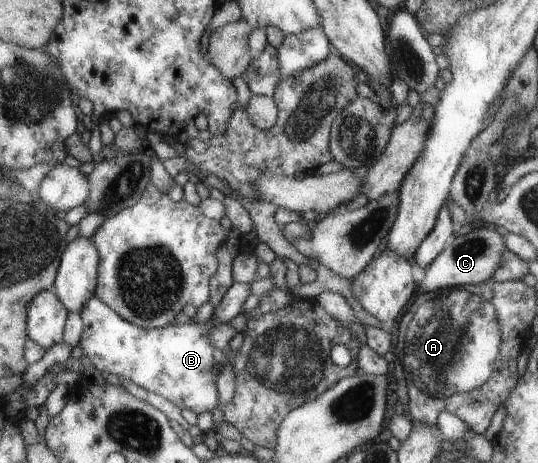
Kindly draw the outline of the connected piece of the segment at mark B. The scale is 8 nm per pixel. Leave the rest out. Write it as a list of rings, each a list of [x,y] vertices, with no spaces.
[[[234,282],[209,320],[183,321],[182,324],[171,324],[162,329],[144,329],[125,320],[94,294],[80,312],[84,329],[79,346],[100,372],[134,382],[181,408],[189,408],[196,415],[211,413],[220,404],[217,376],[221,368],[217,367],[222,356],[213,344],[210,332],[217,325],[231,322],[241,312],[243,302],[249,296],[249,283]]]

